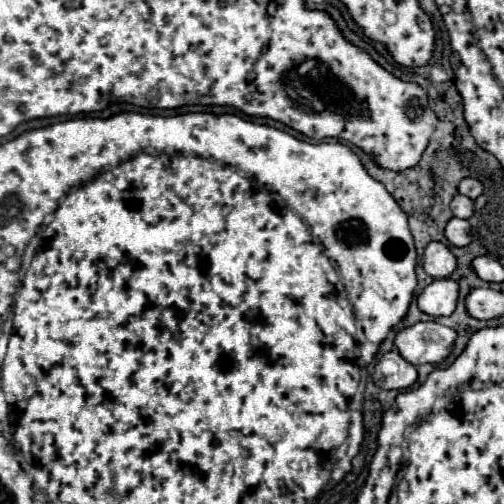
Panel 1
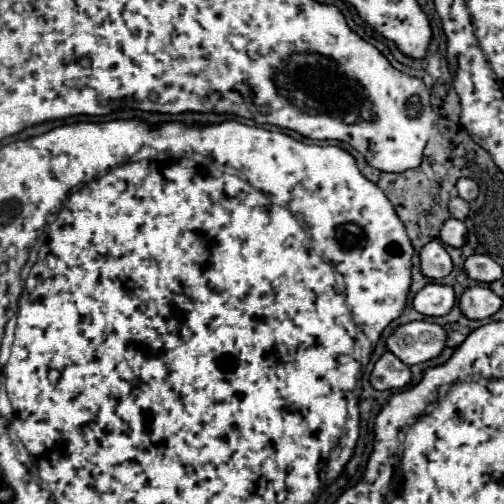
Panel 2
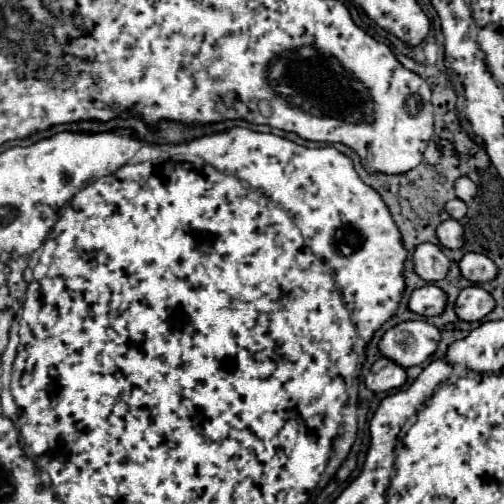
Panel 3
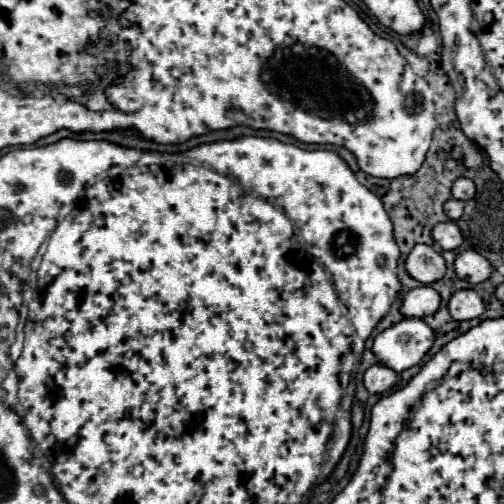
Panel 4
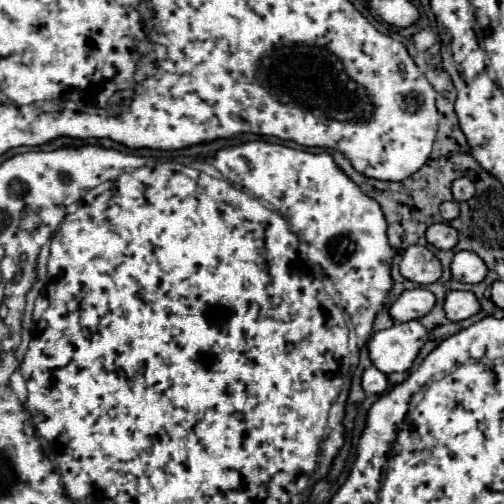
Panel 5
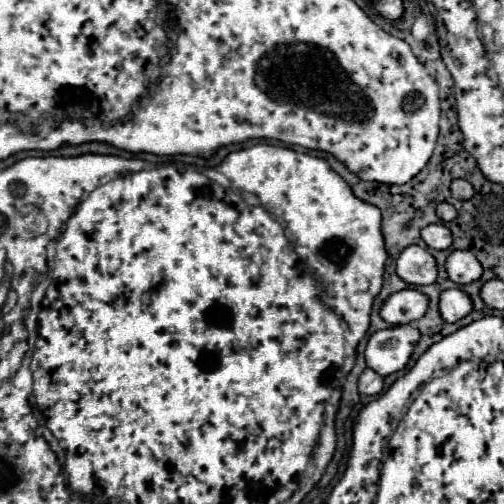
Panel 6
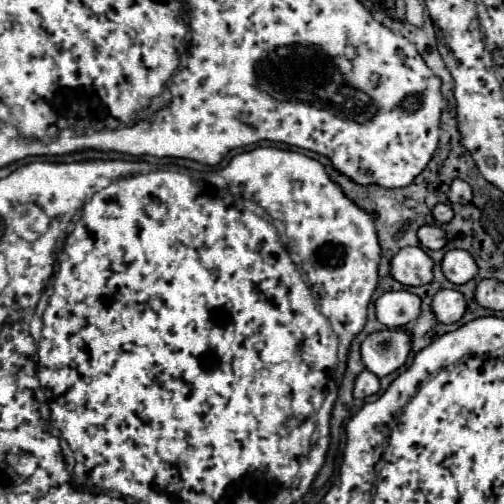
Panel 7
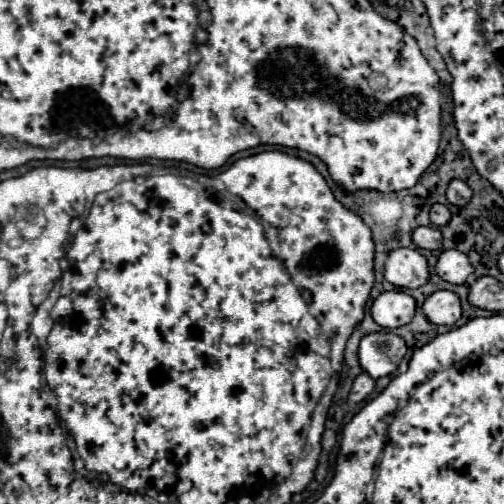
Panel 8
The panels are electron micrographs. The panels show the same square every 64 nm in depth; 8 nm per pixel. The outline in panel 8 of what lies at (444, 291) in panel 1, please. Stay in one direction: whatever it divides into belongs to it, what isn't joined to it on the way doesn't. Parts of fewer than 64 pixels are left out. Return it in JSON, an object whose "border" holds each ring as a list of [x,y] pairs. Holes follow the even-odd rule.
{"border":[[[400,290],[382,292],[372,302],[372,308],[370,308],[374,322],[386,330],[394,330],[408,324],[414,316],[414,310],[416,310],[414,298]]]}

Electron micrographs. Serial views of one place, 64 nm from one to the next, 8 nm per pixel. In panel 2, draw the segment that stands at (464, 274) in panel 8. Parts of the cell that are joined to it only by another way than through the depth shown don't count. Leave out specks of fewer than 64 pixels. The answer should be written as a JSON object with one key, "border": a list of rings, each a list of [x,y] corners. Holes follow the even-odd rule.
{"border":[[[482,254],[468,256],[464,262],[464,270],[472,280],[486,282],[486,284],[490,284],[502,276],[500,264],[496,264],[490,256],[482,256]]]}

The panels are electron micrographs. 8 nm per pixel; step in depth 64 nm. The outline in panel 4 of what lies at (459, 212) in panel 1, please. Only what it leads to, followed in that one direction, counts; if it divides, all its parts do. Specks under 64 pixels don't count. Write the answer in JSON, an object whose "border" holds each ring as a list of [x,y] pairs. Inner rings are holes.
{"border":[[[450,198],[450,200],[444,202],[444,212],[446,212],[446,216],[448,216],[450,220],[458,220],[458,218],[462,216],[462,210],[464,210],[464,204],[462,204],[460,200]]]}

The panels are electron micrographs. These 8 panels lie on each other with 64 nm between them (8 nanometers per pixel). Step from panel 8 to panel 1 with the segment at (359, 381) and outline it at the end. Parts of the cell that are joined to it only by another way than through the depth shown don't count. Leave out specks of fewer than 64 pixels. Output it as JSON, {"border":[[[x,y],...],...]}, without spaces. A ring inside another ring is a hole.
{"border":[[[386,352],[376,368],[374,368],[374,374],[372,374],[372,380],[378,388],[384,388],[384,390],[404,390],[408,386],[412,386],[416,382],[418,374],[416,374],[416,368],[412,364],[408,364],[398,352]]]}

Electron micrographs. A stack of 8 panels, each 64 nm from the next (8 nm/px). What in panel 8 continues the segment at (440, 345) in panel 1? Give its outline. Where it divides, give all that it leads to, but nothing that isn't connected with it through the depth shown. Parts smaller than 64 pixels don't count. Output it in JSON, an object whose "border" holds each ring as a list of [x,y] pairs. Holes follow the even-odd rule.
{"border":[[[392,332],[368,334],[360,340],[358,346],[360,368],[374,380],[392,374],[398,368],[404,354],[406,354],[404,340]]]}

